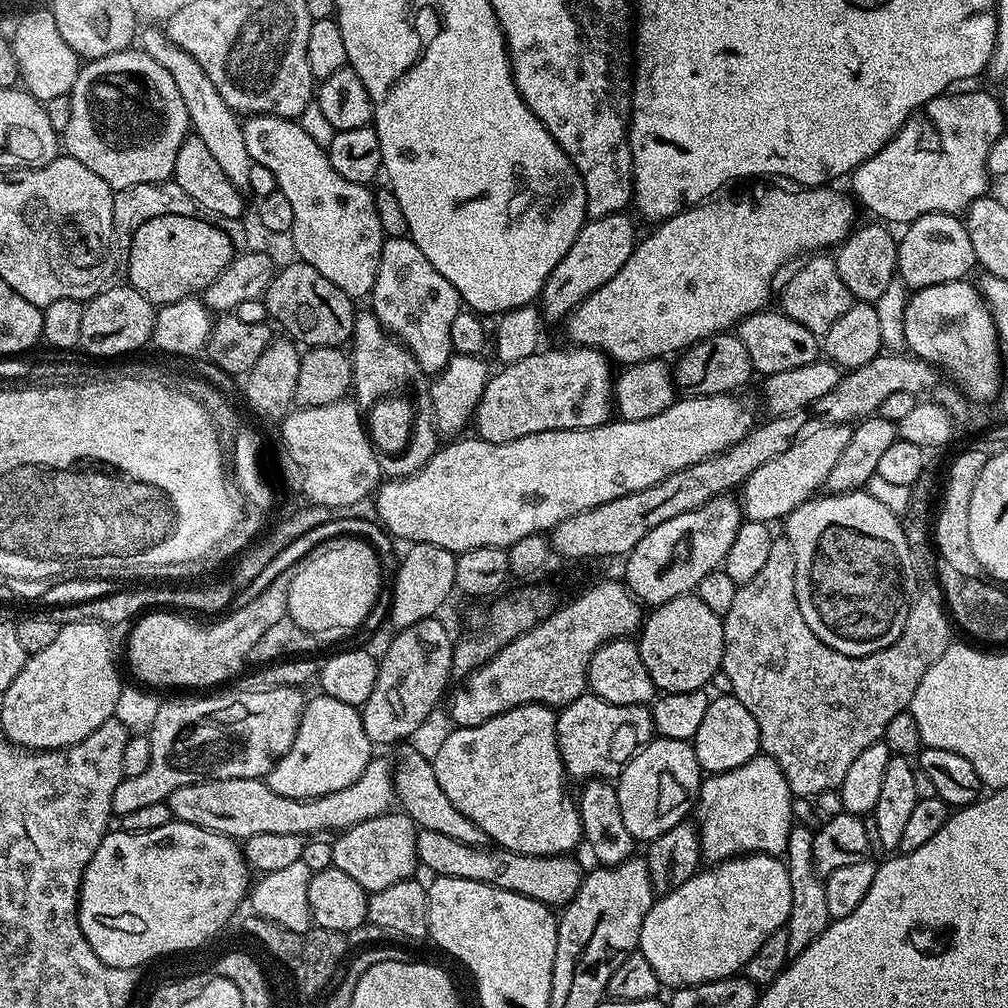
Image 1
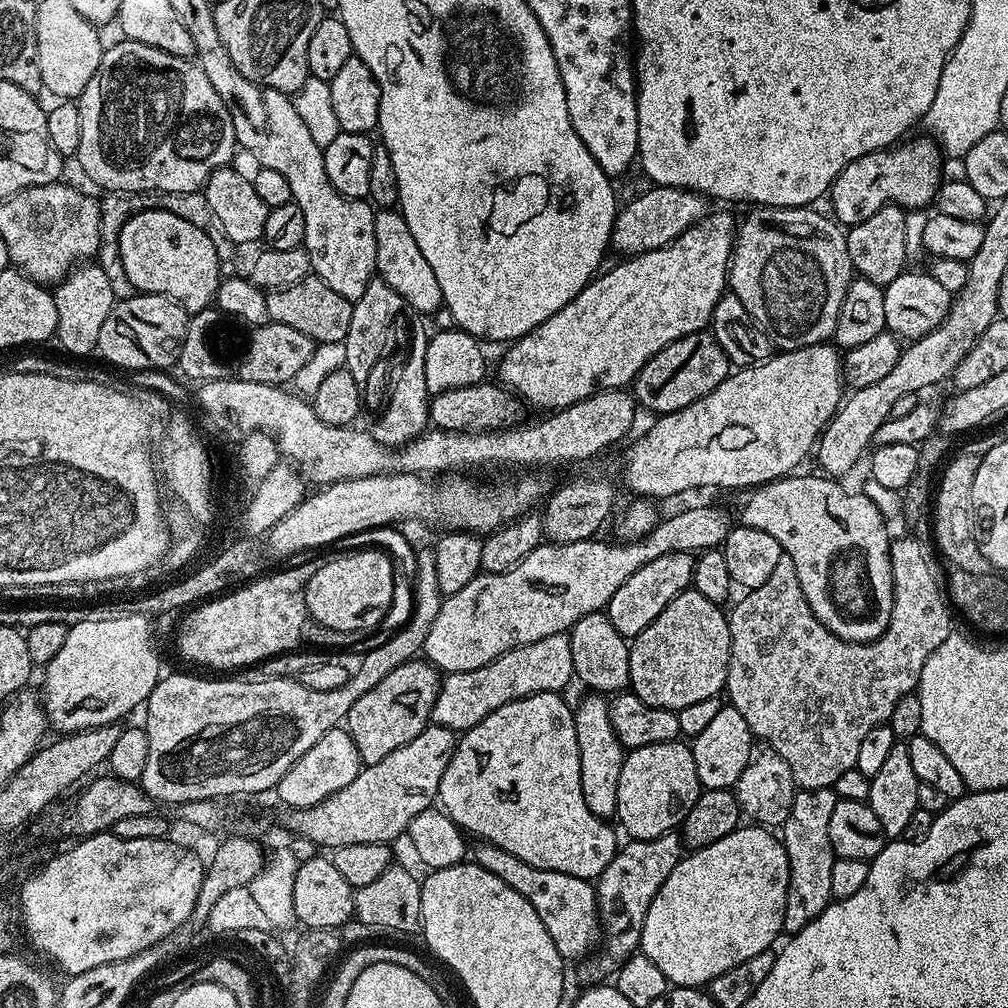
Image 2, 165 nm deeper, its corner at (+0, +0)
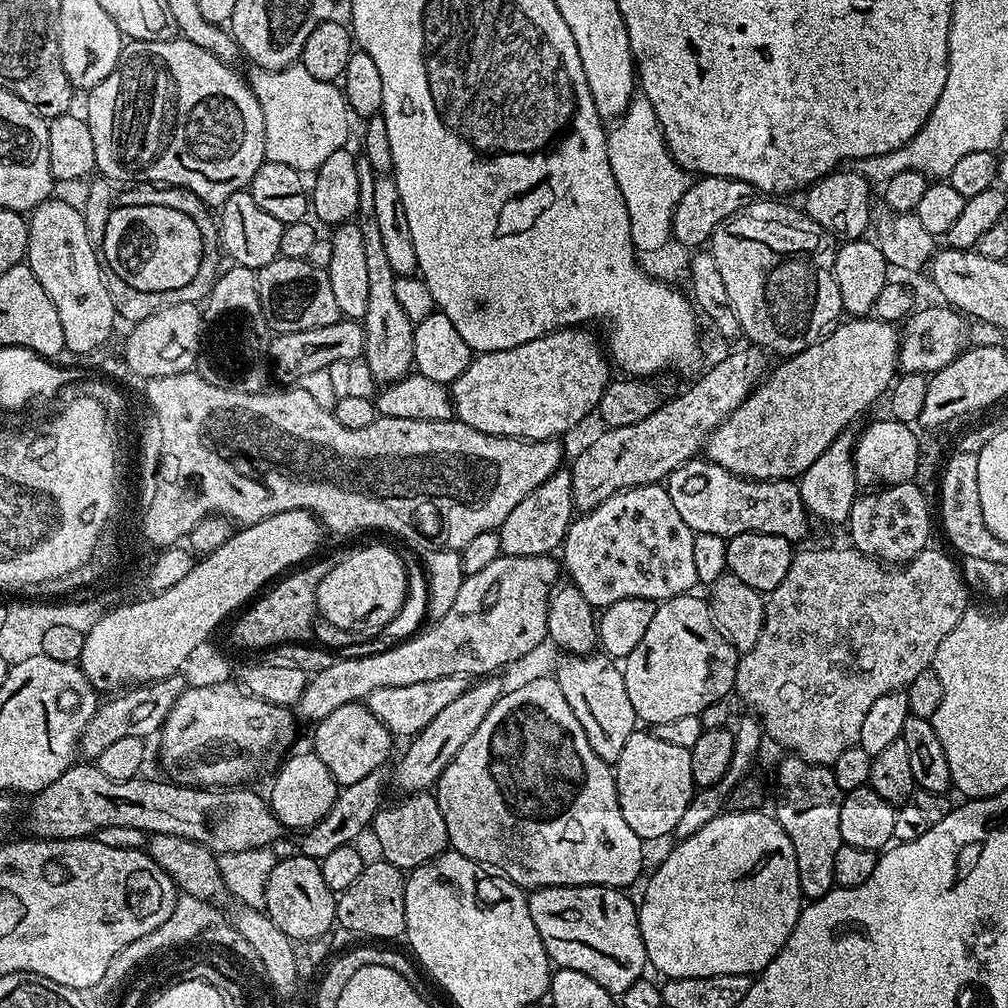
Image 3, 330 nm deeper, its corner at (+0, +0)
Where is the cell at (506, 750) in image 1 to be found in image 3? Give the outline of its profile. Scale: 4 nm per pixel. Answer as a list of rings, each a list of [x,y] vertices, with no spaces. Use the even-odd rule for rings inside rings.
[[[551,675],[540,676],[537,680],[528,680],[516,689],[505,691],[498,703],[482,718],[482,726],[470,734],[466,746],[454,754],[450,766],[442,770],[440,781],[436,783],[434,795],[438,806],[442,810],[442,818],[446,821],[446,834],[451,851],[462,854],[478,864],[495,870],[499,875],[505,876],[512,884],[520,888],[531,890],[534,888],[549,888],[550,886],[590,886],[591,884],[605,884],[608,888],[627,889],[640,876],[644,868],[645,841],[630,830],[626,818],[622,818],[622,810],[618,806],[618,790],[616,789],[616,773],[613,765],[606,763],[594,750],[590,750],[590,742],[586,742],[586,734],[578,718],[574,718],[574,710],[566,703],[566,697],[558,682]]]

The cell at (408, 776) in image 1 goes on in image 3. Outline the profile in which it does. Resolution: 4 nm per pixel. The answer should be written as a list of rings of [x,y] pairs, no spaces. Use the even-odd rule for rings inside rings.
[[[605,884],[550,886],[534,888],[527,893],[530,918],[534,918],[534,926],[538,926],[538,934],[544,940],[549,961],[556,968],[578,970],[578,974],[594,978],[594,982],[598,982],[602,990],[617,998],[630,985],[641,980],[645,975],[644,968],[649,967],[646,946],[642,942],[638,904],[635,899],[632,901],[628,894],[619,888],[608,888]]]

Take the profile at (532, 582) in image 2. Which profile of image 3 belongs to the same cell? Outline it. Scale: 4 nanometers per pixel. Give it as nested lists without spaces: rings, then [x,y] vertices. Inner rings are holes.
[[[502,554],[497,560],[490,562],[490,566],[478,570],[478,574],[465,576],[462,590],[458,590],[458,598],[452,609],[442,618],[431,621],[410,639],[394,645],[393,648],[387,648],[382,654],[370,654],[370,658],[333,659],[326,670],[311,673],[306,690],[302,690],[302,698],[294,705],[295,715],[301,721],[319,722],[326,718],[326,714],[338,710],[338,706],[367,701],[368,695],[374,690],[382,690],[382,686],[414,686],[414,682],[430,682],[434,678],[447,676],[484,678],[489,674],[499,673],[499,668],[530,655],[540,643],[545,643],[548,635],[548,584],[557,583],[556,568],[550,561],[548,556],[518,558]]]

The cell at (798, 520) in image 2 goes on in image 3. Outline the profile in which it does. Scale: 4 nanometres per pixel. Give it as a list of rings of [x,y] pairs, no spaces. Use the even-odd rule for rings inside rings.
[[[695,458],[673,470],[666,479],[670,502],[692,533],[737,536],[747,532],[778,534],[799,542],[808,532],[810,517],[800,497],[800,485],[790,480],[749,480],[736,476],[707,458]]]

